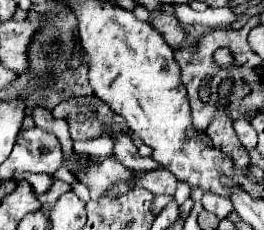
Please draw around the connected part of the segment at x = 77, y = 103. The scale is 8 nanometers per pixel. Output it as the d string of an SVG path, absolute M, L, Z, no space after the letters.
M74 97L62 101L52 111L52 115L54 119L66 119L72 141L96 139L110 125L126 127L124 119L120 115L114 115L114 111L98 97Z

